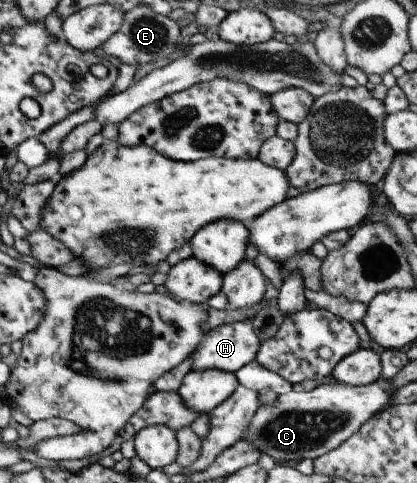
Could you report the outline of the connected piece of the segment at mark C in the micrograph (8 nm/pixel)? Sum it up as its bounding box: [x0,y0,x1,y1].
[242,378,394,464]

